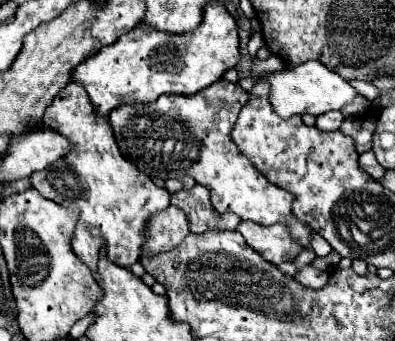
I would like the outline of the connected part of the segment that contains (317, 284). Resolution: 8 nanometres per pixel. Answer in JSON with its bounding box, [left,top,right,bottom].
[294,265,328,289]

